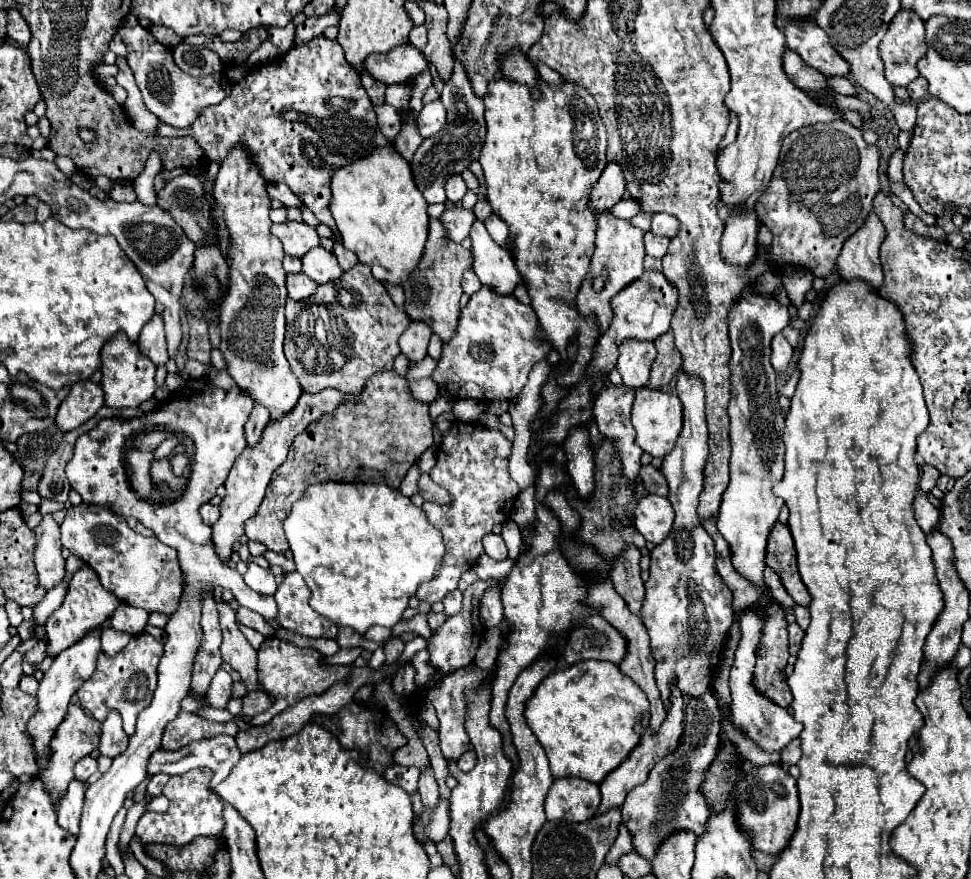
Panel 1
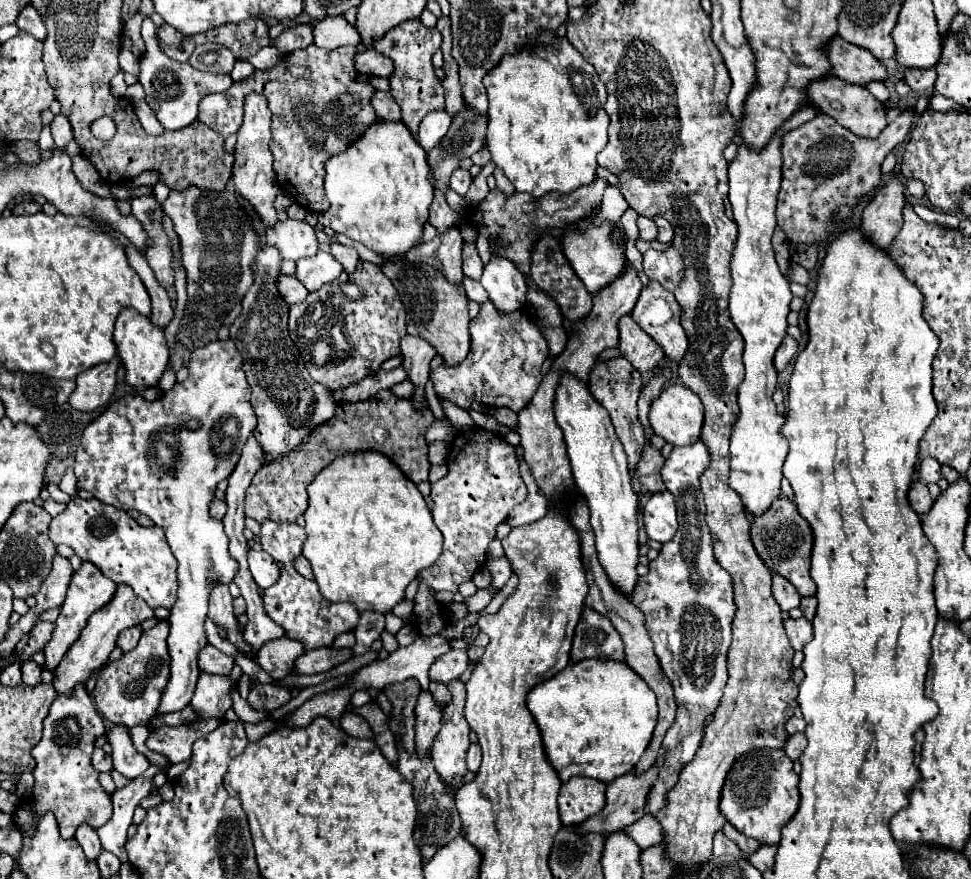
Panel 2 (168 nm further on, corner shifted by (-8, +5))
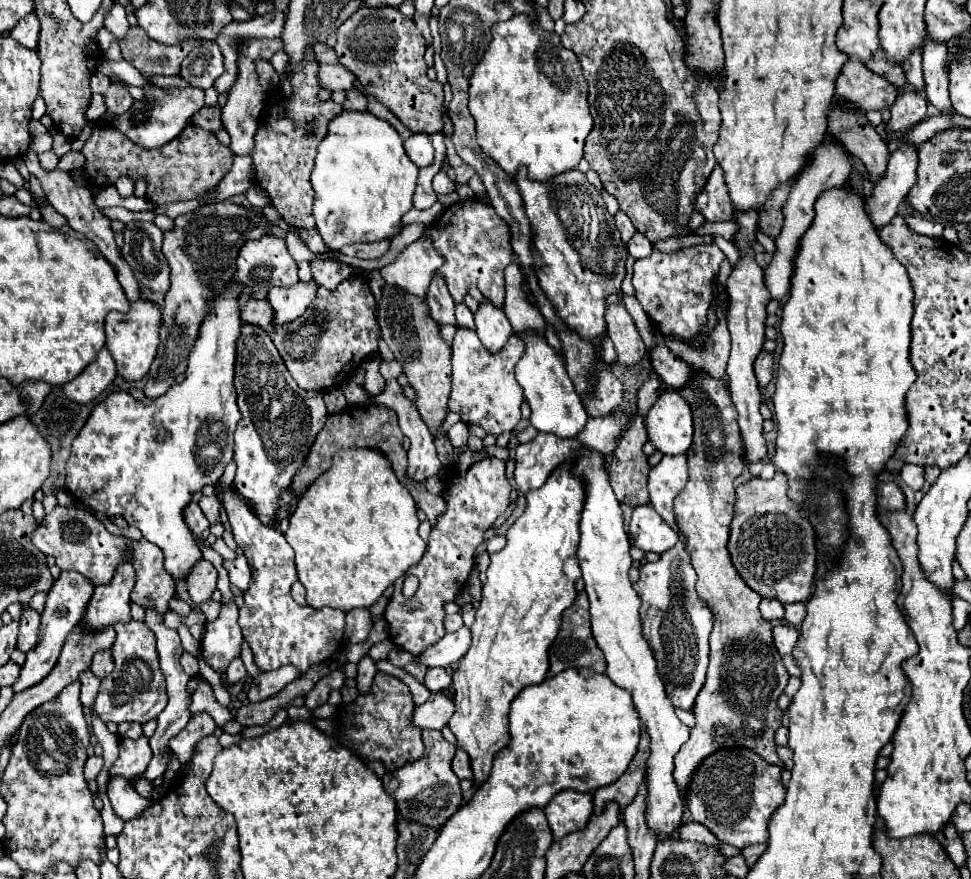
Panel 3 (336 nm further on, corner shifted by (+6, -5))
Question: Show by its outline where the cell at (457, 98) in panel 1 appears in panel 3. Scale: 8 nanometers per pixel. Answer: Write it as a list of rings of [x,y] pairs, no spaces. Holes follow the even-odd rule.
[[[422,234],[416,242],[406,246],[398,258],[380,270],[388,284],[396,284],[416,296],[426,296],[432,272],[444,264],[444,258],[432,244],[430,234]]]

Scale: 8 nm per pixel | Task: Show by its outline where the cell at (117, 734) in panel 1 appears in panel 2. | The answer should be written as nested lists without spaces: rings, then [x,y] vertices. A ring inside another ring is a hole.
[[[114,724],[108,732],[108,742],[112,744],[112,758],[114,758],[114,770],[120,772],[124,778],[134,780],[140,776],[148,766],[148,758],[134,750],[128,728],[124,724]]]

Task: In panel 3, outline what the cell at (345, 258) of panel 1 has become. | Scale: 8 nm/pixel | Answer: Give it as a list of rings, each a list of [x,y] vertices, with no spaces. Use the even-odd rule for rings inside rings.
[[[312,260],[310,268],[312,268],[312,278],[316,278],[318,286],[324,286],[328,290],[336,290],[336,286],[344,278],[352,276],[352,266],[332,260]]]

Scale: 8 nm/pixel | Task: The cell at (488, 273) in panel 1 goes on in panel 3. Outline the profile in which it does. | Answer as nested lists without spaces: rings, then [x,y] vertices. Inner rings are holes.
[[[484,296],[482,302],[478,304],[478,312],[474,314],[474,320],[476,320],[476,332],[482,340],[482,344],[492,352],[502,350],[504,342],[512,334],[512,326],[508,322],[506,314],[502,312],[502,308],[494,306]]]

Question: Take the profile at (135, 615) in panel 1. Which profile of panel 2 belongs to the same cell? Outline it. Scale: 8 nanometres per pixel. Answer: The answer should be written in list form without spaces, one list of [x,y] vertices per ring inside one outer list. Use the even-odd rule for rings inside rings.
[[[132,626],[132,628],[126,628],[124,632],[120,632],[120,636],[118,636],[118,642],[116,642],[116,646],[122,650],[122,652],[130,652],[136,644],[138,644],[138,640],[140,640],[140,628],[138,626]]]

